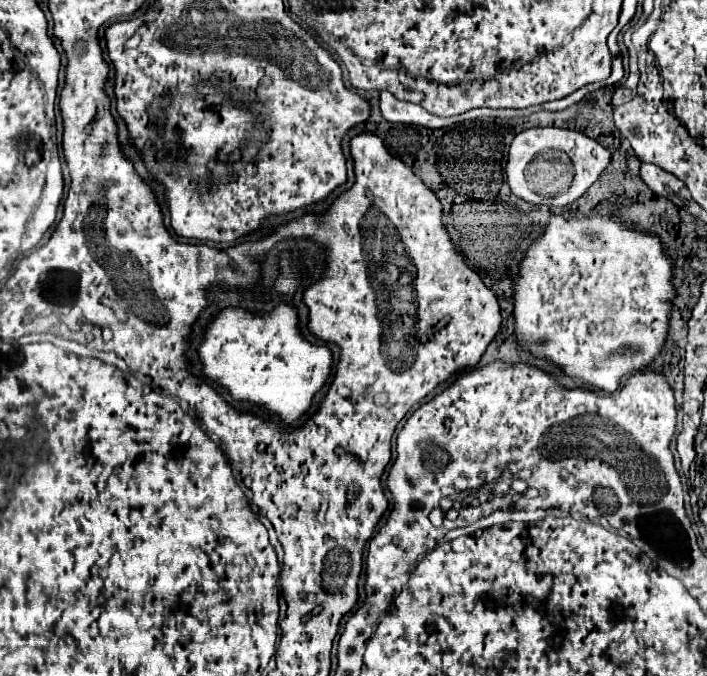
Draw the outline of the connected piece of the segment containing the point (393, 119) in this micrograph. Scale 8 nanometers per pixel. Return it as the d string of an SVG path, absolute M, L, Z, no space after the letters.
M388 91L380 93L380 111L382 117L390 123L402 123L402 125L422 125L422 127L442 127L452 125L454 119L442 119L436 115L430 115L420 105L412 105L406 101L398 101Z

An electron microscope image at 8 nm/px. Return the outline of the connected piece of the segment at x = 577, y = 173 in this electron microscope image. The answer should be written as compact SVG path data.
M532 127L518 133L508 151L506 175L514 195L534 205L566 205L584 195L612 163L612 153L574 129Z

